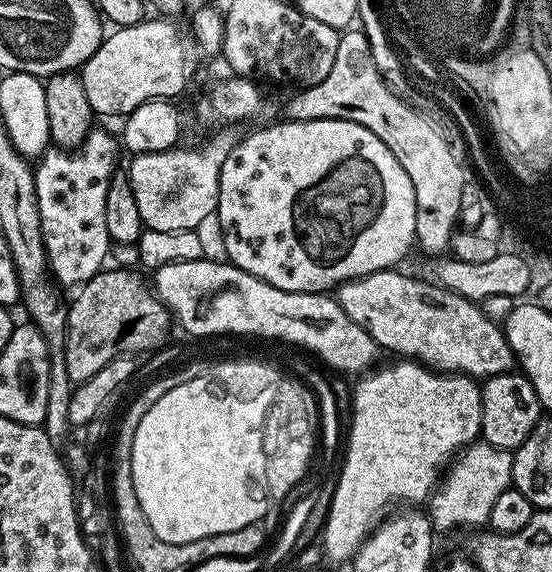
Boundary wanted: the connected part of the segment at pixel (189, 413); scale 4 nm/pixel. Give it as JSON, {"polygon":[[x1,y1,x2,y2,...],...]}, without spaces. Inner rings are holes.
{"polygon":[[190,378,182,385,174,385,170,393,165,393,159,401,154,401,146,412,146,417,138,425,138,433,134,433,134,449,132,450,134,465,134,493,138,493,138,505,142,505,142,513,146,513,146,521,162,541,185,543,198,541,198,537,210,537,214,533,234,533,234,529,242,529,242,525,254,525,264,515,264,455,260,455,260,407,256,403,236,403,236,399,216,399,204,383,194,383]]}

